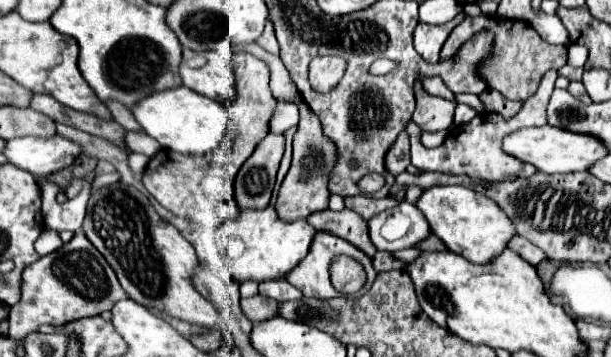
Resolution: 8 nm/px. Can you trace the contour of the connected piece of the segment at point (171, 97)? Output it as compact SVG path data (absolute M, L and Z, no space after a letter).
M183 85L177 89L165 89L151 93L149 97L143 97L131 107L131 113L137 119L137 123L143 127L143 131L149 137L157 139L161 147L185 155L209 153L217 149L217 145L221 145L223 137L229 131L233 131L233 117L231 111L225 109L225 103L199 95Z

